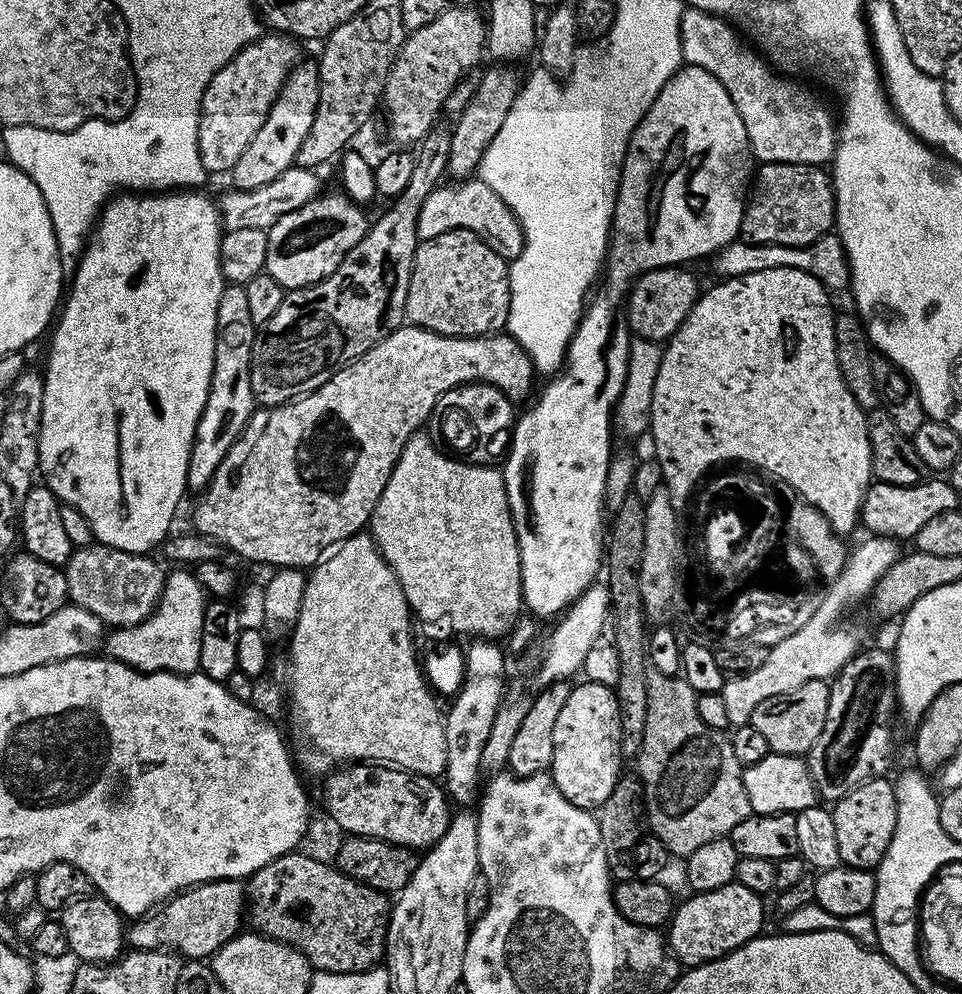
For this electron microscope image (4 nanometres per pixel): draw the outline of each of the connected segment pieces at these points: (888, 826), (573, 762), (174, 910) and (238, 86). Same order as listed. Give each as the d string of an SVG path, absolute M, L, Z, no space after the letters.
M869 778L850 790L850 794L835 801L830 811L838 837L841 865L869 870L879 868L886 850L890 850L890 838L894 838L896 790L893 781L888 778Z
M577 683L570 690L570 698L566 698L554 726L552 781L574 806L589 810L599 808L620 781L623 743L620 703L615 691L601 684Z
M210 880L207 884L198 884L187 890L181 890L172 897L171 900L165 900L163 904L159 905L151 914L147 916L141 916L133 919L126 928L126 944L129 949L135 950L137 948L162 948L165 950L171 950L181 957L188 960L204 960L205 958L211 958L219 948L226 942L230 942L241 931L240 923L245 923L246 920L246 888L240 880Z
M264 34L244 49L222 70L210 78L210 86L202 94L198 122L198 154L202 166L210 174L231 173L232 168L246 154L246 146L254 142L254 134L262 130L266 114L278 98L284 81L293 68L301 63L301 45L293 37L283 34Z

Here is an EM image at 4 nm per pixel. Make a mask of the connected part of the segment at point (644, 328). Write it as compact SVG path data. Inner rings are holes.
M684 266L655 268L636 279L626 297L626 324L639 339L667 342L678 330L678 326L682 326L686 314L690 314L697 296L702 291L702 285L696 281L695 274L687 272L688 270Z

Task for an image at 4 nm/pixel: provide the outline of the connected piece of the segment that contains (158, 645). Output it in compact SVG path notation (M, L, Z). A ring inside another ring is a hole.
M169 571L164 581L164 592L160 595L155 610L133 628L116 628L107 633L107 655L140 672L187 674L197 671L200 666L205 603L206 593L191 571Z

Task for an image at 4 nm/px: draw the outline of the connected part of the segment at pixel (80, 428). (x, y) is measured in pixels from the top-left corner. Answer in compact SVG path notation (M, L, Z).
M168 190L163 194L116 194L102 211L82 249L82 255L71 273L58 319L51 329L52 345L48 348L48 369L43 369L44 397L40 419L39 471L43 483L61 502L74 506L90 522L93 537L99 543L148 554L159 549L173 531L172 519L180 508L180 499L188 488L186 470L190 462L190 450L206 398L210 390L210 378L214 370L214 342L218 322L218 298L222 298L225 286L220 269L220 238L222 225L220 210L215 199L203 196L200 190Z

